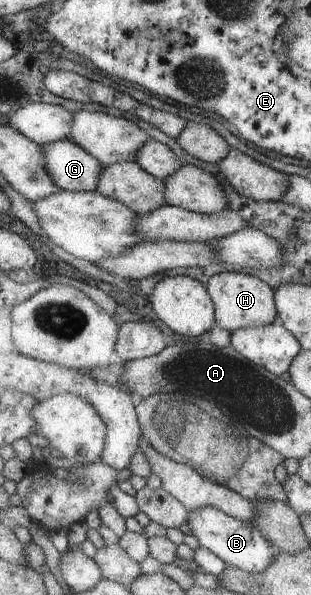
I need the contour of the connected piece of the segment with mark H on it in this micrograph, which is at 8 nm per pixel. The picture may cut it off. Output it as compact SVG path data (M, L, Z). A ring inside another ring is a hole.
M222 272L213 275L205 283L215 308L215 320L229 332L246 327L258 327L277 321L273 289L260 278L242 272Z

